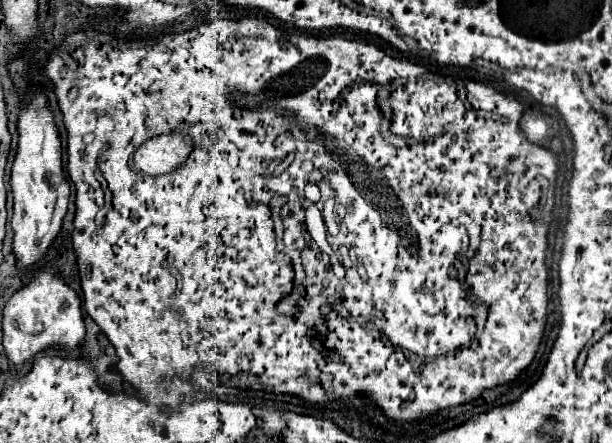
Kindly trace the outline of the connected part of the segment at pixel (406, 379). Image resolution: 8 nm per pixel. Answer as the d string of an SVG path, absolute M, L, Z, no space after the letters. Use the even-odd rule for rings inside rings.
M244 18L238 22L214 20L184 34L161 35L154 43L145 37L125 40L92 30L78 32L68 36L62 46L54 50L44 70L48 80L56 84L56 96L64 114L64 126L68 130L68 172L76 186L72 242L78 254L84 308L114 344L120 358L118 370L122 376L140 392L154 394L160 406L176 408L178 404L188 402L194 392L212 392L212 374L248 372L246 388L264 388L270 392L292 392L302 396L302 380L320 380L322 372L330 372L334 376L332 386L336 396L354 396L356 392L362 392L374 400L388 418L394 418L398 424L402 424L418 420L426 414L434 414L442 408L470 402L480 396L484 388L514 380L534 360L542 338L542 326L546 322L548 272L544 266L544 252L548 220L554 206L554 180L558 164L550 150L526 140L518 128L522 106L512 96L506 96L492 86L484 86L472 80L446 78L428 70L426 66L390 58L365 40L286 34L274 28L270 22L258 18ZM170 132L182 132L182 136L190 136L194 152L186 158L186 162L180 164L174 172L162 176L146 176L144 172L132 170L130 156L134 150L150 138ZM290 152L302 154L302 164L312 164L308 168L308 182L328 182L336 190L336 202L344 206L344 216L340 222L352 236L354 250L362 252L360 258L366 268L366 316L360 316L360 328L356 322L348 322L336 316L332 310L328 314L330 334L308 338L304 336L304 328L316 328L316 312L300 308L296 314L280 314L276 308L278 302L288 296L292 284L280 280L274 282L270 276L272 272L284 276L290 258L282 252L276 252L276 236L268 202L272 192L272 174ZM540 168L548 168L548 178L542 176ZM98 172L108 182L114 198L112 210L108 216L104 216L104 226L100 230L94 222L98 210L104 206L104 190L100 186Z

